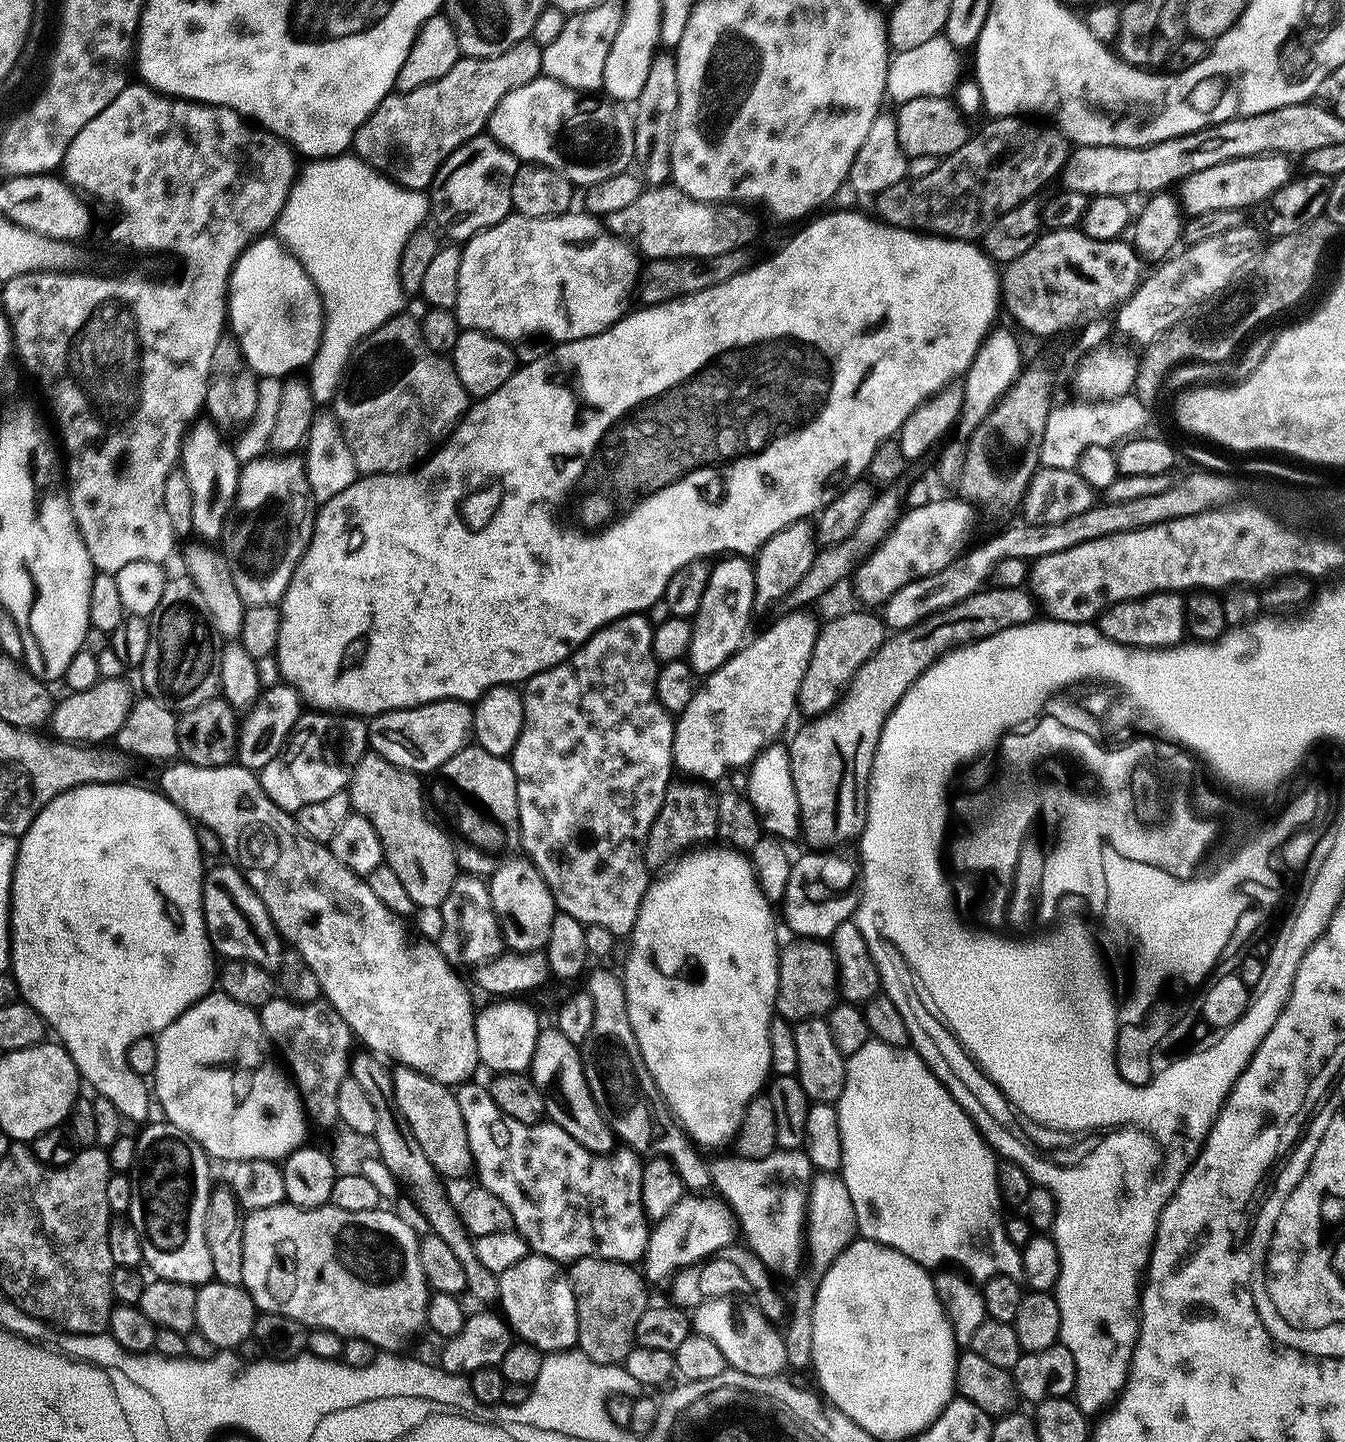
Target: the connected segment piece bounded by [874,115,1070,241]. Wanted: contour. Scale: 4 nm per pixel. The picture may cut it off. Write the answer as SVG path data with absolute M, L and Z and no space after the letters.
M1023 115L997 116L987 122L989 124L977 136L976 133L969 135L968 141L958 146L954 154L943 157L934 166L934 170L930 170L930 174L922 174L922 178L917 180L903 179L882 190L874 200L877 210L880 211L877 212L879 219L886 224L893 224L895 228L910 228L925 234L975 241L983 237L988 227L1002 214L1014 210L1014 206L1024 200L1033 199L1043 184L1050 183L1055 176L1057 179L1063 173L1070 141L1059 128L1025 118Z

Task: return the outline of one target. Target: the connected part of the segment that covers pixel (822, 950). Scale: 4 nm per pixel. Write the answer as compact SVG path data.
M792 938L788 945L778 952L778 986L776 1003L779 1015L789 1021L809 1020L812 1016L827 1017L828 1011L838 1002L840 996L840 974L836 954L831 943L824 938Z

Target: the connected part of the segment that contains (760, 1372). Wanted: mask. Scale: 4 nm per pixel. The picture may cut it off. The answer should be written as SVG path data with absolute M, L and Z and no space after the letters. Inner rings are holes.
M705 1299L691 1313L692 1323L699 1335L710 1338L726 1358L728 1367L751 1376L780 1376L788 1368L786 1346L781 1329L767 1320L751 1303L740 1308L740 1324L732 1317L731 1299Z

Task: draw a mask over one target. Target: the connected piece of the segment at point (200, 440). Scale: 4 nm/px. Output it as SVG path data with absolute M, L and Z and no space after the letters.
M200 418L193 423L184 438L184 445L180 448L179 463L186 474L186 482L190 482L190 495L194 497L192 531L197 537L200 535L204 542L216 539L219 541L225 535L240 481L241 461L237 460L235 451L229 445L228 448L224 445L222 439L224 438L220 430L211 420Z

